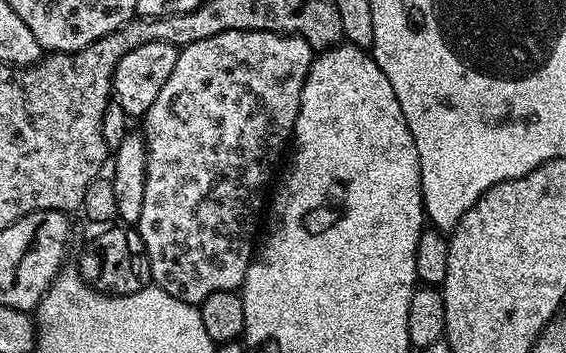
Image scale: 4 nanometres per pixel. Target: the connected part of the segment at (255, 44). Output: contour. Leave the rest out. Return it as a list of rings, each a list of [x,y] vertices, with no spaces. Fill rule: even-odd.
[[[232,30],[231,32],[219,32],[219,36],[210,36],[208,40],[198,40],[195,44],[187,44],[180,47],[177,51],[177,59],[175,60],[175,69],[171,71],[171,77],[167,79],[167,84],[163,84],[159,97],[155,99],[155,104],[151,104],[151,108],[143,115],[143,133],[145,136],[145,151],[147,152],[147,180],[143,188],[143,213],[140,214],[139,220],[135,223],[135,229],[141,235],[143,244],[147,248],[147,256],[149,257],[149,276],[150,279],[163,291],[171,296],[175,296],[184,302],[199,304],[203,300],[207,300],[207,296],[211,296],[213,292],[227,292],[228,290],[240,291],[241,283],[247,276],[247,268],[255,257],[255,242],[253,246],[253,237],[257,234],[257,221],[261,218],[261,209],[266,209],[267,194],[265,198],[265,189],[269,186],[269,177],[273,174],[273,165],[277,162],[277,157],[290,145],[293,137],[293,129],[295,128],[295,120],[301,111],[301,97],[303,96],[303,84],[309,75],[309,69],[313,67],[315,51],[312,46],[307,44],[307,40],[297,37],[295,34],[272,34],[266,30]]]

